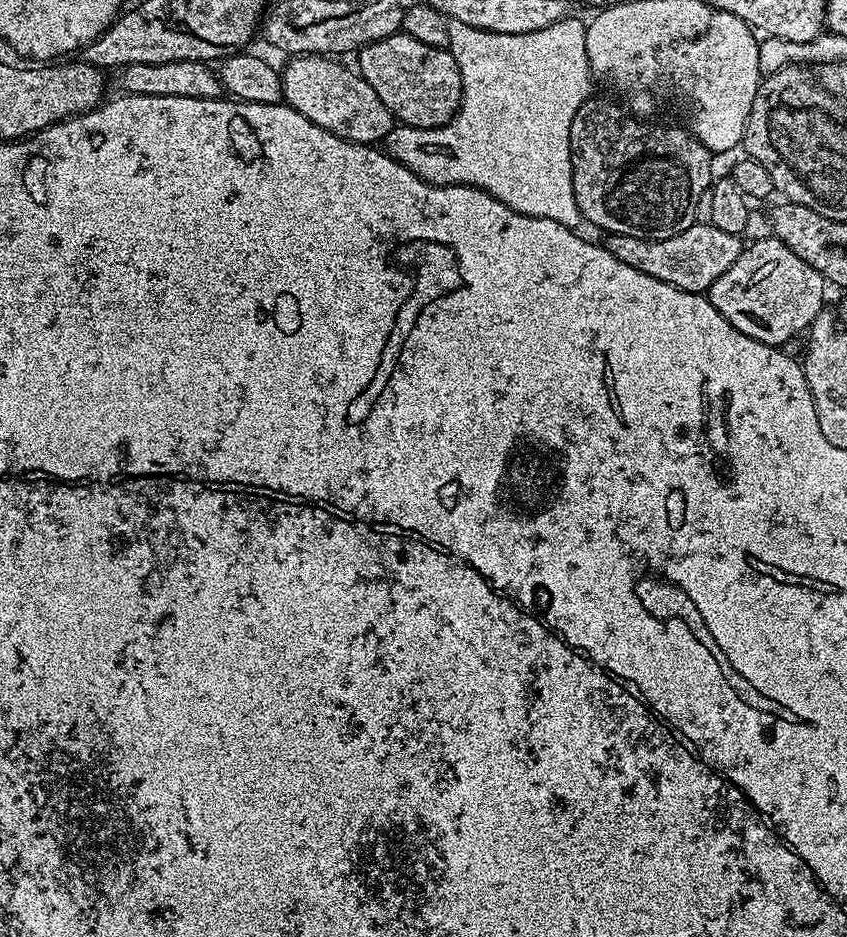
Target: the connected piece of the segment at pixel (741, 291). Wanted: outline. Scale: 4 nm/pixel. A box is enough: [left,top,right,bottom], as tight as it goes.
[706,238,825,346]

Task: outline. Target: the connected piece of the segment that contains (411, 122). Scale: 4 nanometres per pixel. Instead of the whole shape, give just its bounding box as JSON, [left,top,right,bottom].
[358,30,462,128]

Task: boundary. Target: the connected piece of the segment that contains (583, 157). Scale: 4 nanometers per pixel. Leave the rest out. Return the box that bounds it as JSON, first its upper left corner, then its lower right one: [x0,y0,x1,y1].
[570,98,714,240]

